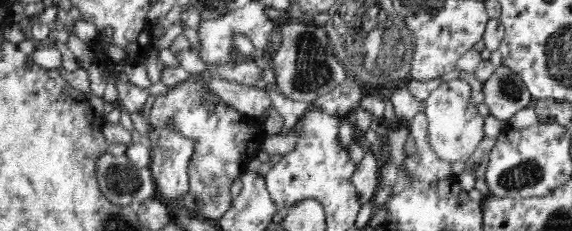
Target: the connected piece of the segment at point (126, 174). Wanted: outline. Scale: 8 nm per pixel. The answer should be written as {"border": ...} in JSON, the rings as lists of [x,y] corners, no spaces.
{"border":[[[104,154],[95,163],[96,178],[103,195],[117,205],[136,205],[156,197],[150,167],[137,167],[126,154]]]}

